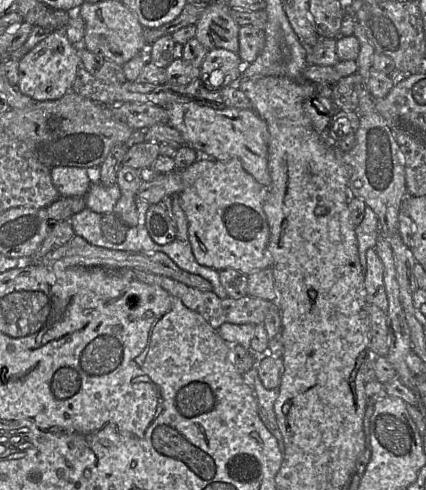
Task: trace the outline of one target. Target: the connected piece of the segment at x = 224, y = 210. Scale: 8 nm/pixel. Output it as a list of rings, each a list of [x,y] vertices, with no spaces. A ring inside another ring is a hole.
[[[199,157],[192,165],[179,170],[185,188],[179,193],[180,205],[188,222],[188,238],[196,261],[218,271],[233,268],[245,275],[270,268],[271,256],[268,252],[270,230],[263,204],[267,188],[247,173],[237,159],[228,161]]]

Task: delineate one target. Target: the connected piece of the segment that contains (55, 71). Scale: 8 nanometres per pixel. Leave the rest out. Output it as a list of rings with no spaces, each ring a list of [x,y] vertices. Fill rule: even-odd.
[[[53,31],[44,40],[19,59],[19,82],[21,93],[34,101],[62,98],[71,90],[78,69],[82,67],[78,46],[71,44],[64,31]]]

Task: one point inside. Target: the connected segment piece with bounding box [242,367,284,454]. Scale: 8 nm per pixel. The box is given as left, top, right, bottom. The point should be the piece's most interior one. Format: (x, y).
(266, 398)

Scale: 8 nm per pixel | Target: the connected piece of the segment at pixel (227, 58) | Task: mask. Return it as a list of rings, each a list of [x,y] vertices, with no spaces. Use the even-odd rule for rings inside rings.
[[[226,49],[208,50],[199,68],[198,79],[213,90],[230,86],[241,75],[241,63],[237,53]]]

